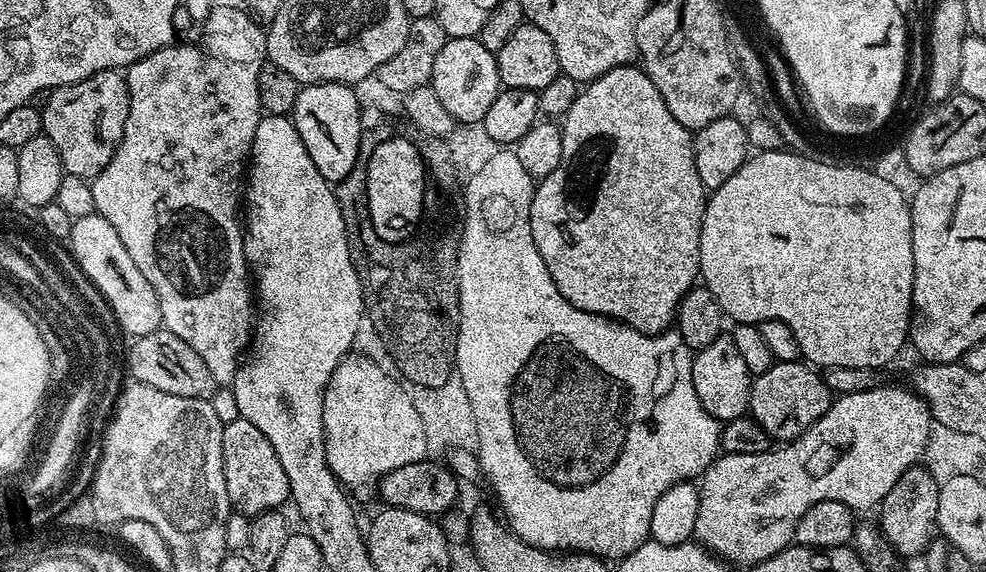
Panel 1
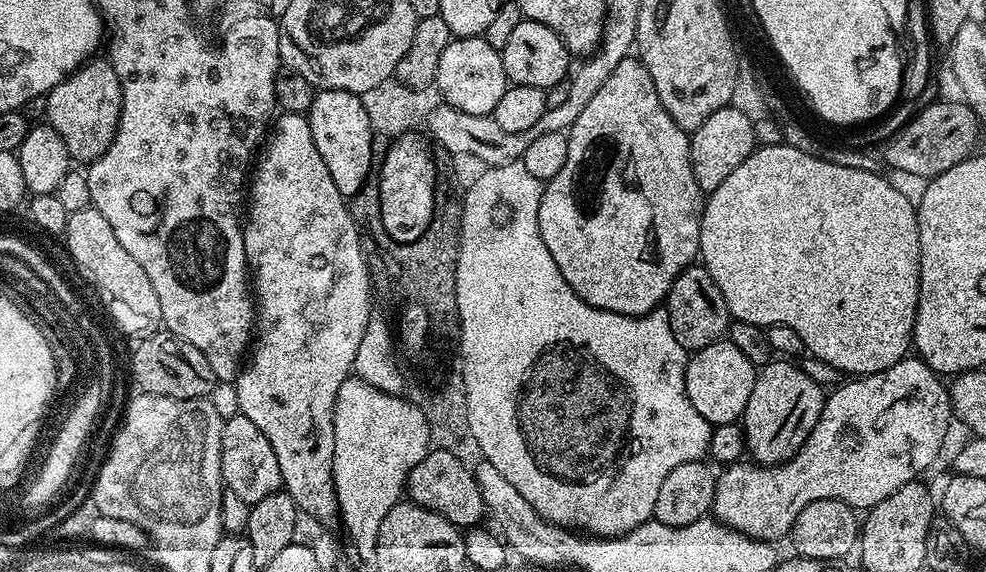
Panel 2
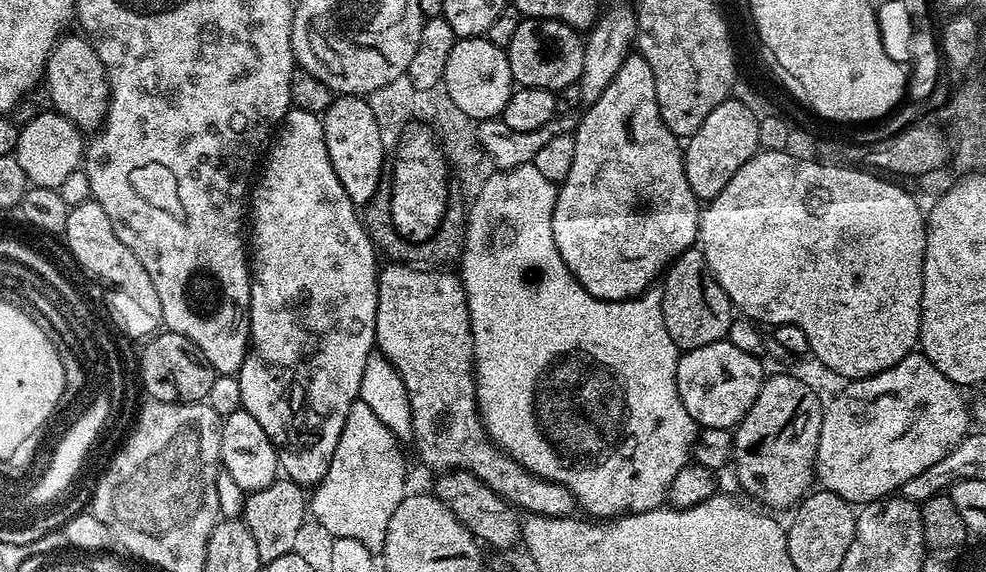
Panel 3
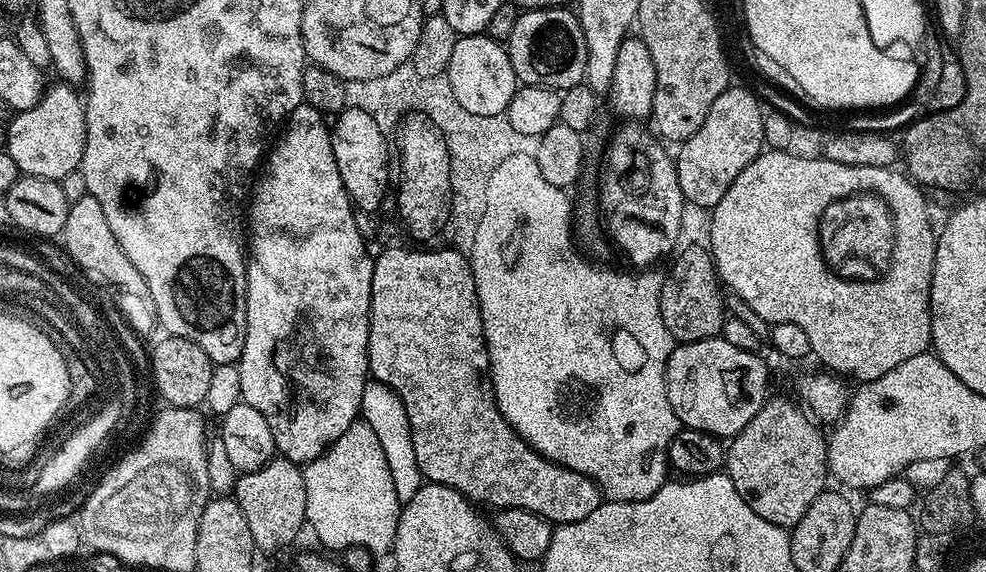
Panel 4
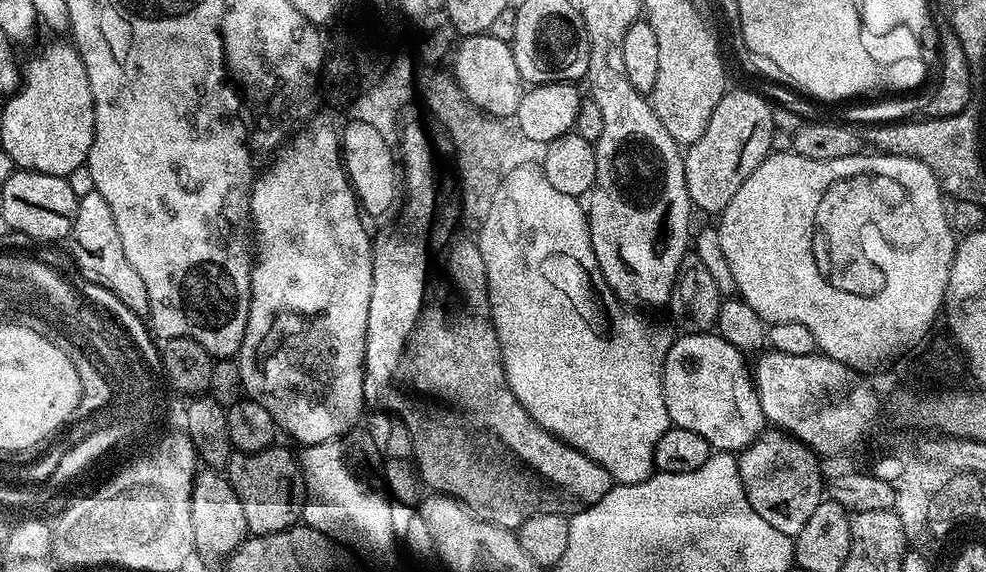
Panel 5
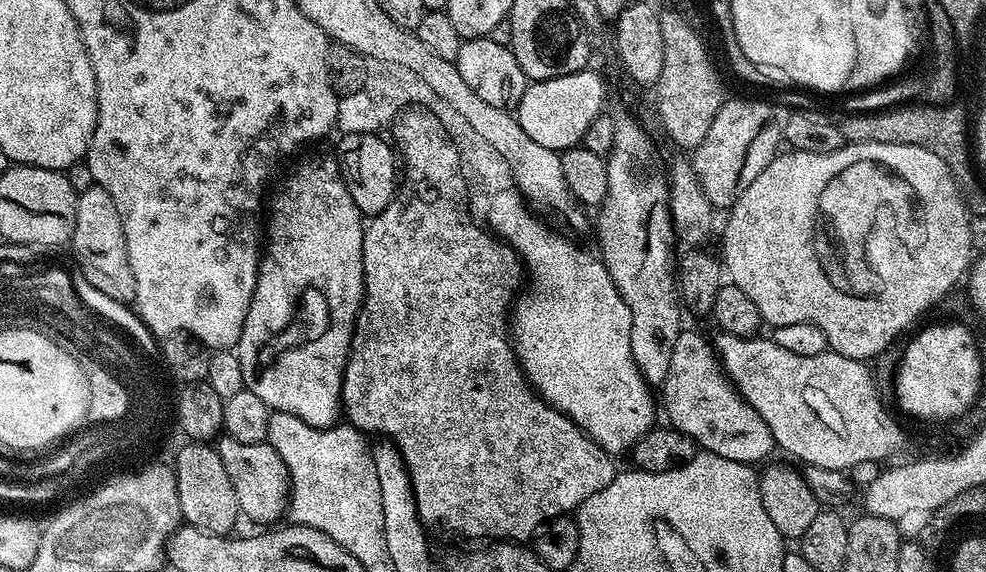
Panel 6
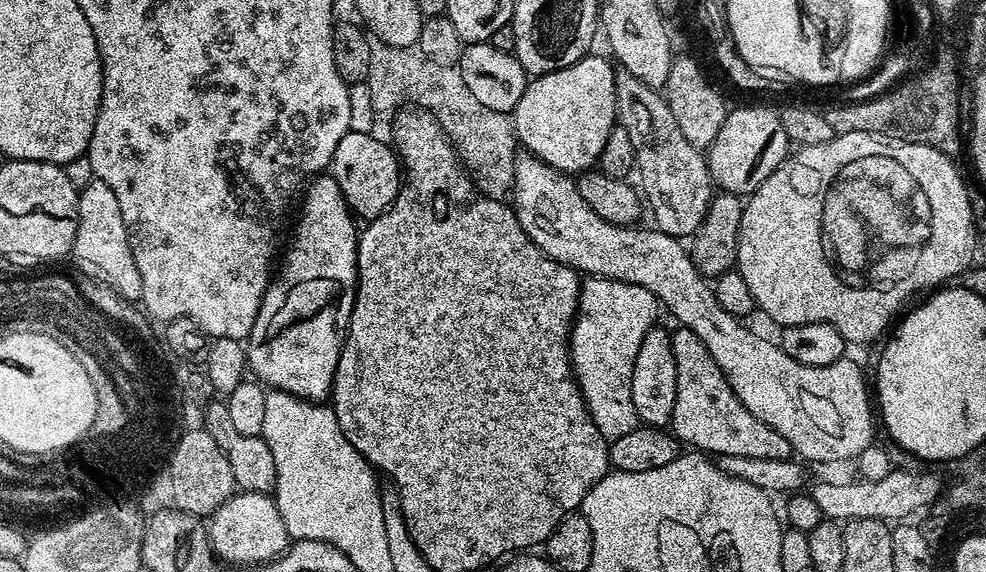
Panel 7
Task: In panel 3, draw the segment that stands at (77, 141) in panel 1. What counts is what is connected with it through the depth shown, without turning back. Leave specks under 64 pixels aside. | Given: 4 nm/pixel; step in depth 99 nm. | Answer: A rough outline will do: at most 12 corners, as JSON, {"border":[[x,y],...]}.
{"border":[[83,35],[48,59],[51,107],[81,133],[108,113],[108,75]]}

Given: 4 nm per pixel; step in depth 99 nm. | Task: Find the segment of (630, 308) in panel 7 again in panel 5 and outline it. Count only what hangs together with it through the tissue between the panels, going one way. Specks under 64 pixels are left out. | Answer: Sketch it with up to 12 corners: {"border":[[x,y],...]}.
{"border":[[532,162],[478,226],[512,397],[617,484],[665,345]]}

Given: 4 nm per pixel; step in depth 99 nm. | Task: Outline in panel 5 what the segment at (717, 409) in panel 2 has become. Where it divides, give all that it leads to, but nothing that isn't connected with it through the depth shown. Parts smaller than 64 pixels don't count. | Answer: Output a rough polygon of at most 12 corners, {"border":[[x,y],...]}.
{"border":[[711,331],[664,353],[669,421],[717,452],[765,431],[745,353]]}

